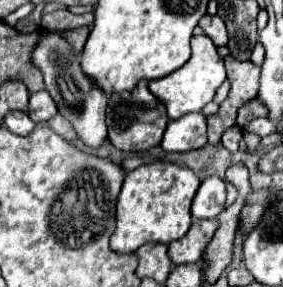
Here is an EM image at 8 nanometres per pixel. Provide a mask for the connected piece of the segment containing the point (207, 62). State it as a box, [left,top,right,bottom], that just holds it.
[148,34,226,120]

